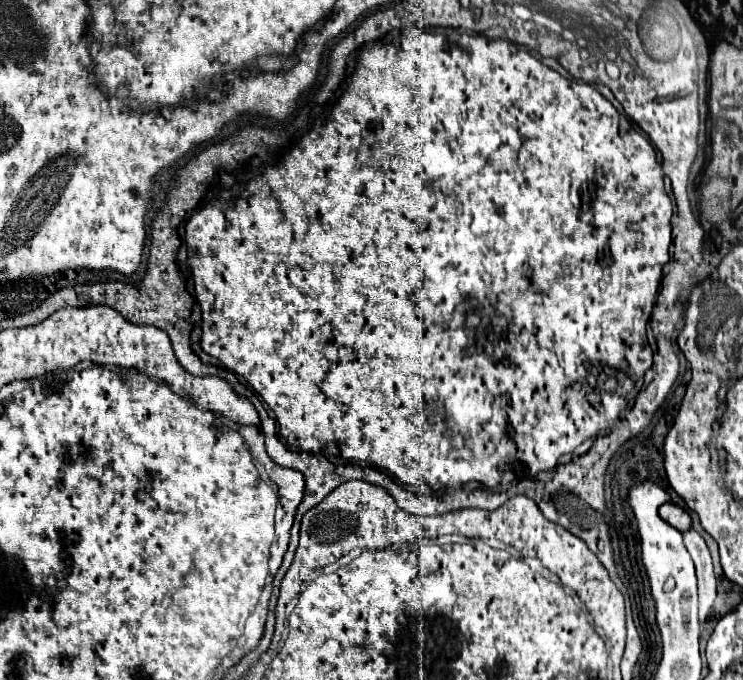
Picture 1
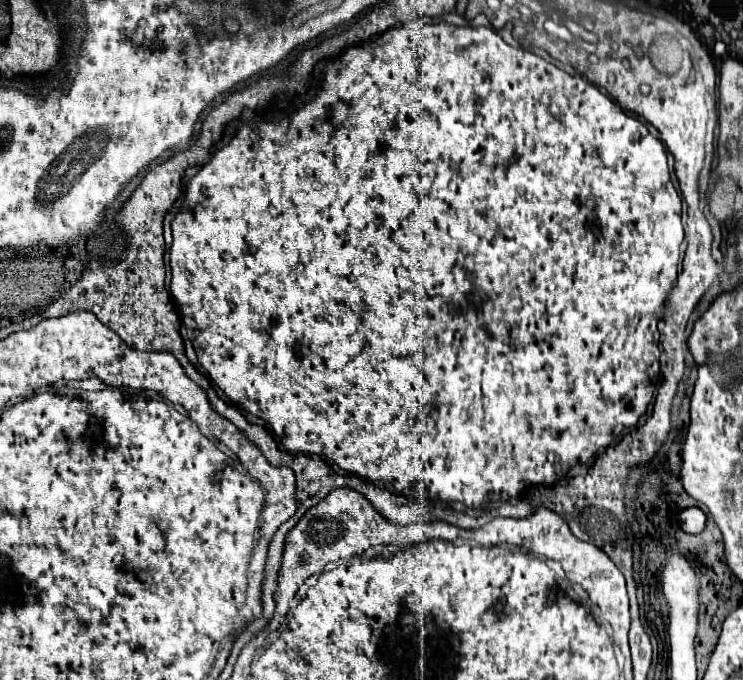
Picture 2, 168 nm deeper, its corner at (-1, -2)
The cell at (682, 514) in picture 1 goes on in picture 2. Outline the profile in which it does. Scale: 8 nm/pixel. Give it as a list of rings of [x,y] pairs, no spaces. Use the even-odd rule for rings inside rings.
[[[688,507],[676,513],[676,521],[684,533],[700,533],[706,525],[706,515],[700,507]]]

